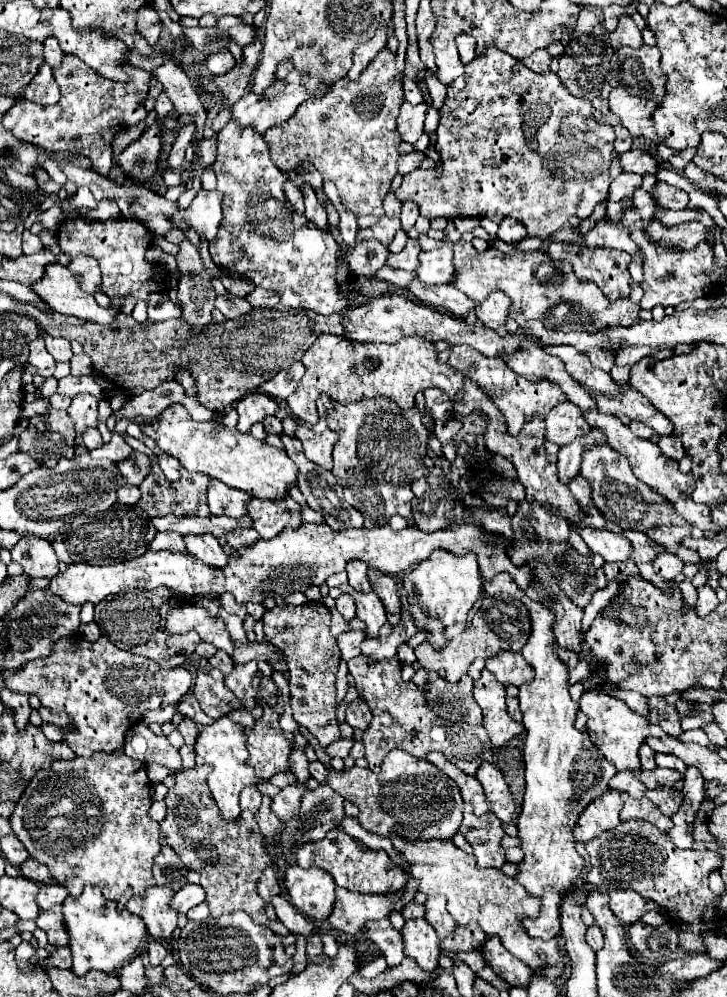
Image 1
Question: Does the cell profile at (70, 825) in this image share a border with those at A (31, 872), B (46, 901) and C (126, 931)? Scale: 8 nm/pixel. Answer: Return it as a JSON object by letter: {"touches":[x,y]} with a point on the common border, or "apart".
{"A":{"touches":[43,864]},"B":{"touches":[62,885]},"C":{"touches":[83,889]}}

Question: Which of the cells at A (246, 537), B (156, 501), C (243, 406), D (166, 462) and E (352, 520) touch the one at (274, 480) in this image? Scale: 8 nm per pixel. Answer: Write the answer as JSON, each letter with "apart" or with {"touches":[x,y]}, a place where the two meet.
{"A":"apart","B":{"touches":[197,472]},"C":{"touches":[241,431]},"D":{"touches":[173,456]},"E":{"touches":[295,464]}}

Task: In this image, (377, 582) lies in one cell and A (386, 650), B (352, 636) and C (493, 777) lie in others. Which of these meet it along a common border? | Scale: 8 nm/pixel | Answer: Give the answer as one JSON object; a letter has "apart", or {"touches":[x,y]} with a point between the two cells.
{"A":{"touches":[398,620]},"B":"apart","C":"apart"}

